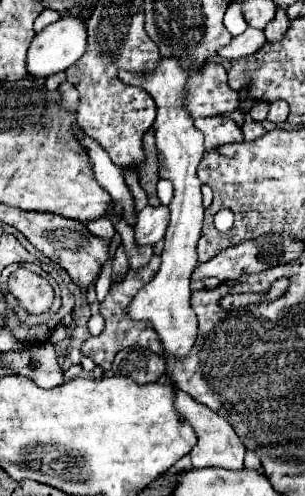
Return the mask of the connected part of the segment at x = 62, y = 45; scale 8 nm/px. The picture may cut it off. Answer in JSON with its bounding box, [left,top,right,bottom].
[27,17,87,77]

